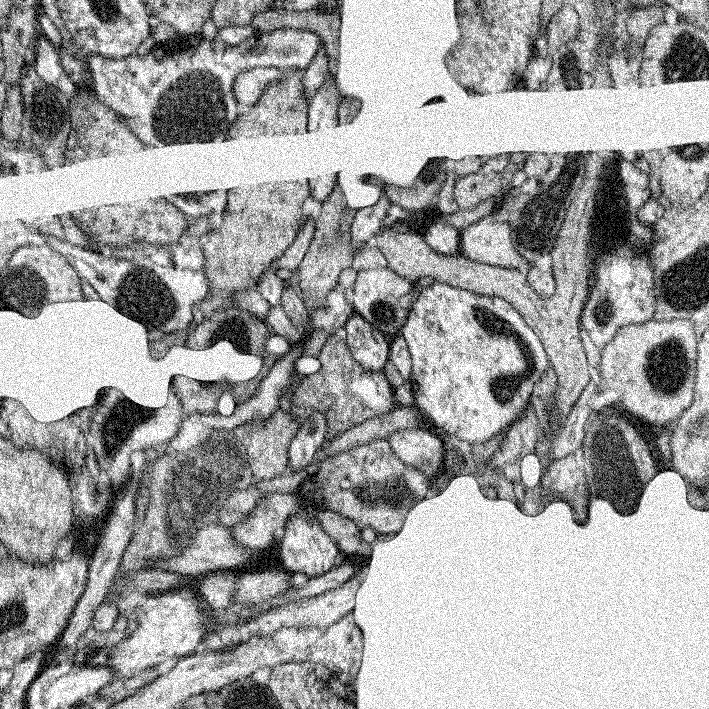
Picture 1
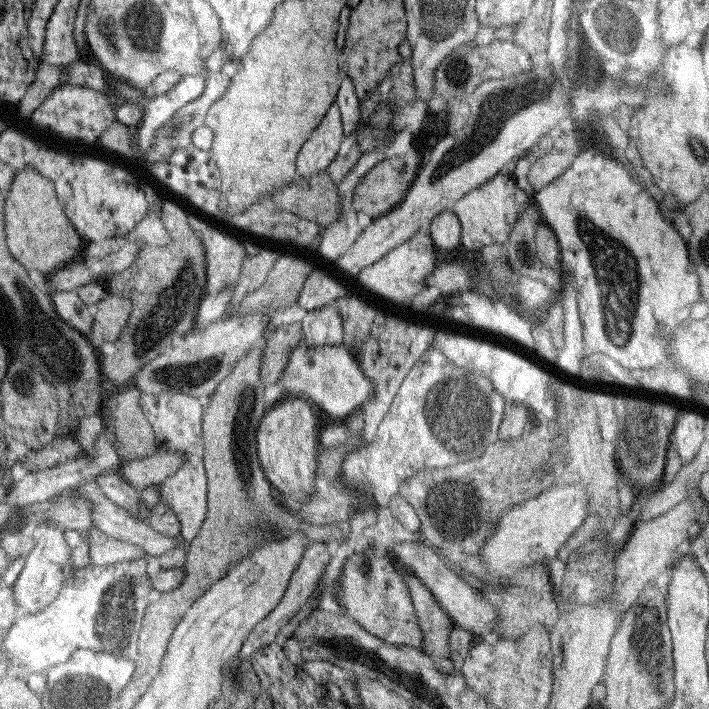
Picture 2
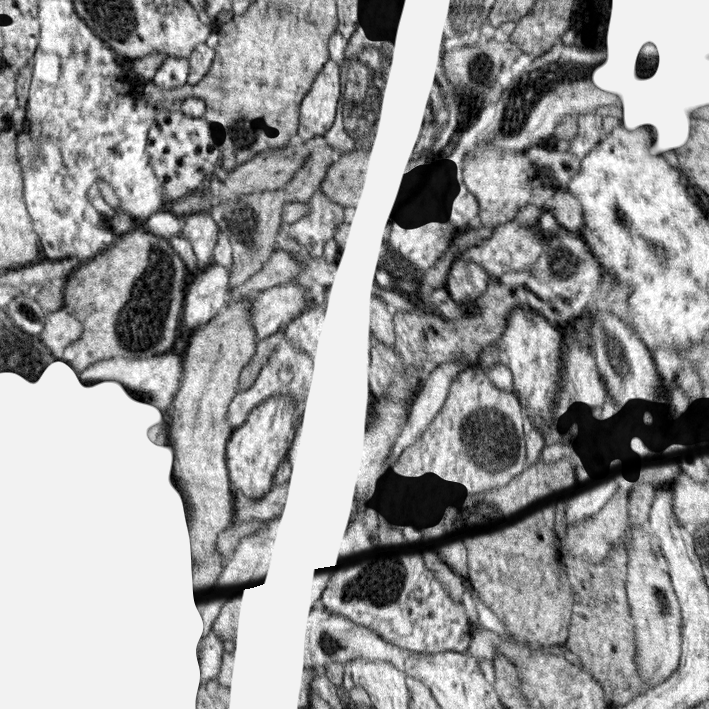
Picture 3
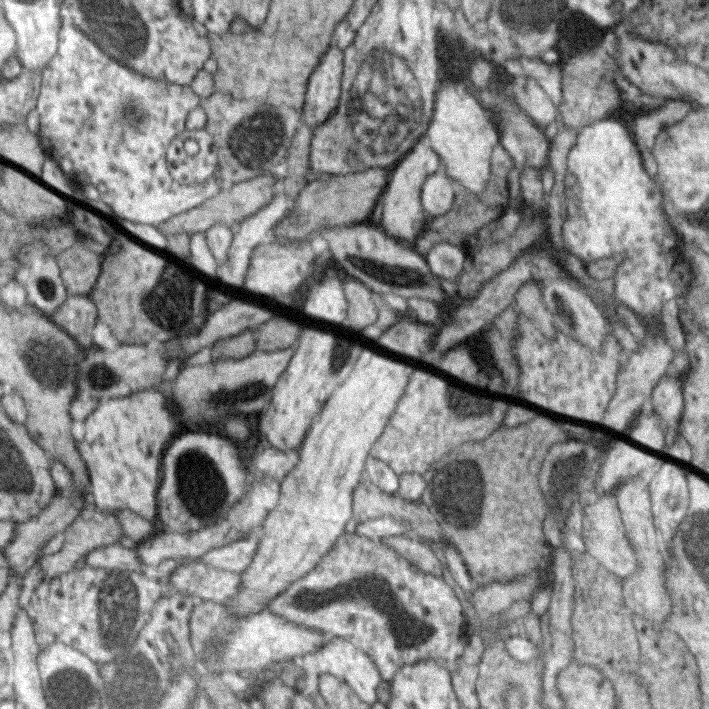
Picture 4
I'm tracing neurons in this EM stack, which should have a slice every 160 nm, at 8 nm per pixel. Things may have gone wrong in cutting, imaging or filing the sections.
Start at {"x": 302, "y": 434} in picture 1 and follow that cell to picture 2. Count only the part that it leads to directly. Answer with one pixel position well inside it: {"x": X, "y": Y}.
{"x": 323, "y": 327}

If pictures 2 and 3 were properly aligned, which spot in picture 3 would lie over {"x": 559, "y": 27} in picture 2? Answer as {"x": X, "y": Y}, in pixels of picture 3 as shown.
{"x": 573, "y": 15}

